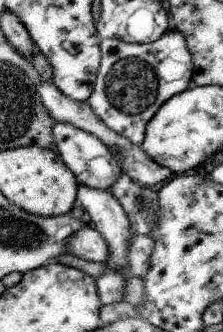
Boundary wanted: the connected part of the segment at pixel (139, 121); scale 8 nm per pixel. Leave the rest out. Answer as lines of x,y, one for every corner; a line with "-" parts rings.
167,30
159,39
149,45
127,43
117,38
101,39
100,50
102,60
88,102
94,109
94,113
109,129
129,139
135,145
141,145
147,124
157,113
157,110
171,97
193,85
194,63
191,52
186,46
186,39
179,30

